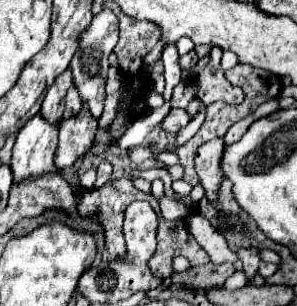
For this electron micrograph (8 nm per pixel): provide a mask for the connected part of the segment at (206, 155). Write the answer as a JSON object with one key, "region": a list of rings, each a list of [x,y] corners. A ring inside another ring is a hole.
{"region":[[[210,140],[208,144],[202,144],[196,152],[196,172],[200,178],[200,184],[206,190],[206,198],[210,202],[216,202],[218,198],[218,188],[222,182],[222,150],[224,150],[224,140]]]}

